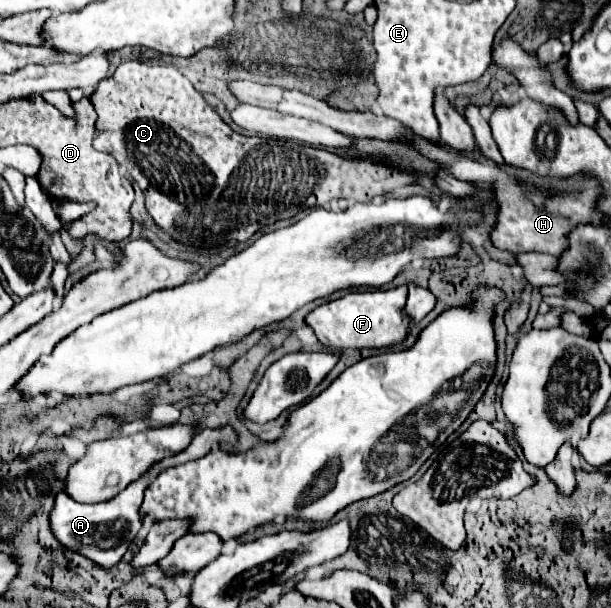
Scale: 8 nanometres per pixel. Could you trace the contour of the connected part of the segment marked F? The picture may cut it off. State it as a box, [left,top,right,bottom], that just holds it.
[305,285,411,349]

